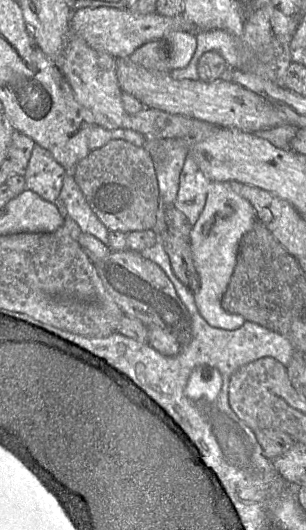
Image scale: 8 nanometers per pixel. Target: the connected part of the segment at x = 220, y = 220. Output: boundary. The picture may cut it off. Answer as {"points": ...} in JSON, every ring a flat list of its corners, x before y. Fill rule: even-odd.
{"points":[[229,182,209,183,205,206,192,226,189,243,199,277,199,287,193,291,195,303,201,316,212,327,235,330,246,321,239,314,225,311,221,306,221,299,234,271,240,242,256,220,251,203,234,192]]}

